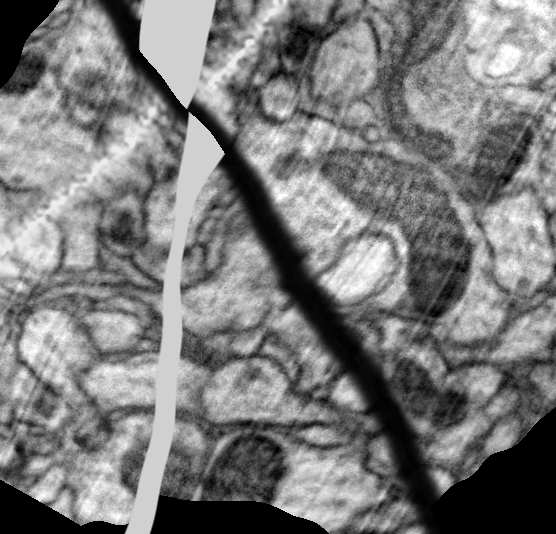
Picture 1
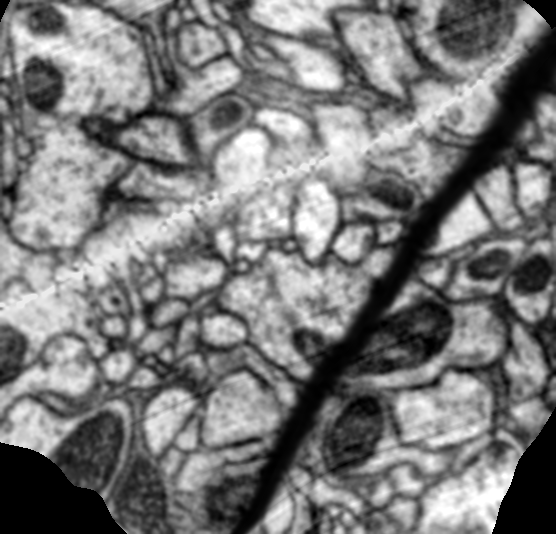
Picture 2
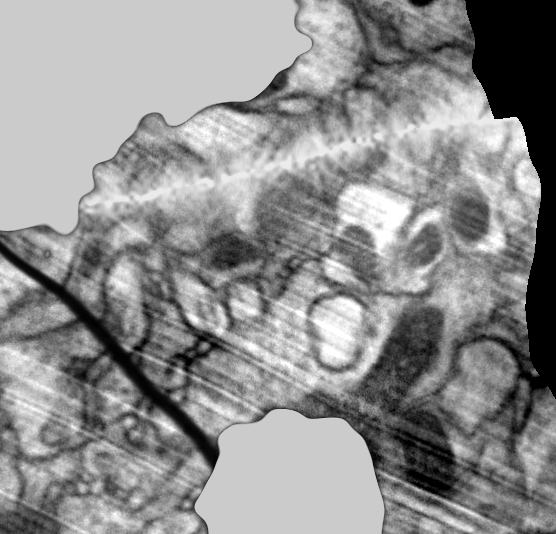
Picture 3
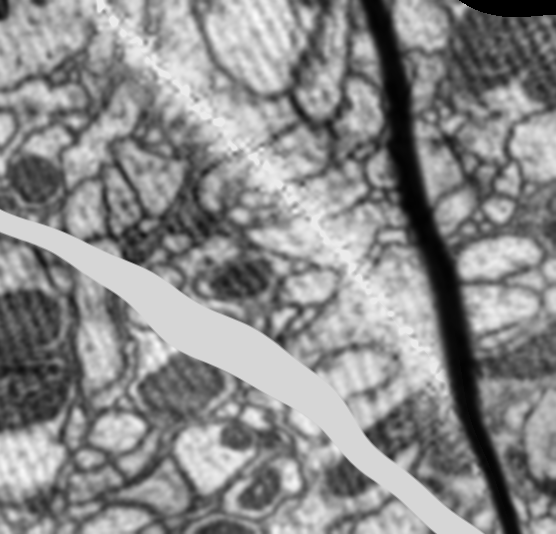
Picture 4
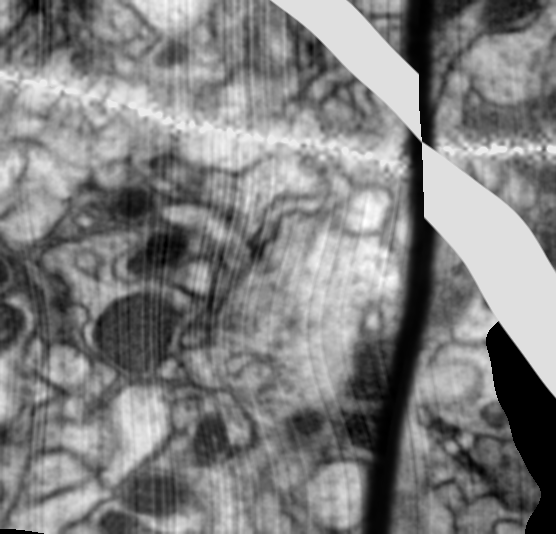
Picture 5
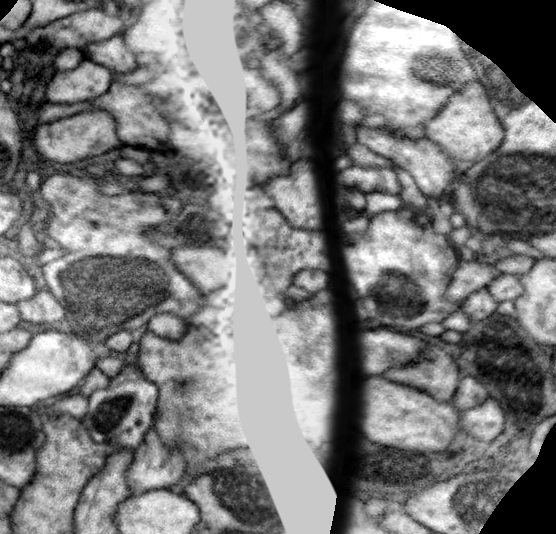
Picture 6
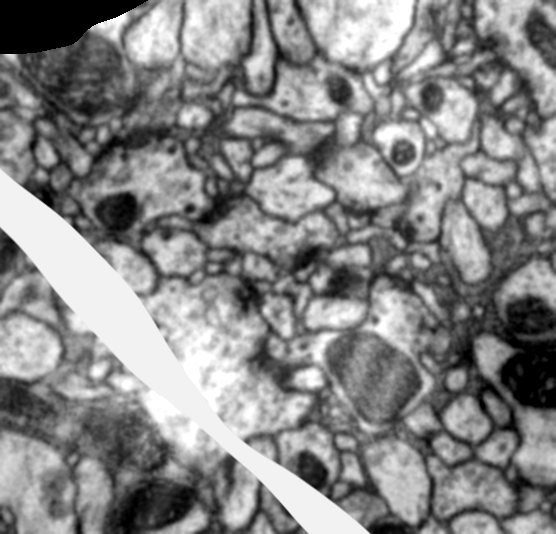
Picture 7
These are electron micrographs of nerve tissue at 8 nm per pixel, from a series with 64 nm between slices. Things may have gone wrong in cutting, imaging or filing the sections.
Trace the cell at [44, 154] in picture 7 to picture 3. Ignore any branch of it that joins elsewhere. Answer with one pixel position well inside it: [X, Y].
[158, 533]

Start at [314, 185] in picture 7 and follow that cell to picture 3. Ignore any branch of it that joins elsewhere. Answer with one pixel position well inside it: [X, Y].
[129, 321]

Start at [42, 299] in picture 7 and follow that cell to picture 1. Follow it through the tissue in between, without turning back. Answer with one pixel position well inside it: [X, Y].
[352, 4]

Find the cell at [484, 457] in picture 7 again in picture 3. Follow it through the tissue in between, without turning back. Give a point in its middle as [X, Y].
[335, 120]

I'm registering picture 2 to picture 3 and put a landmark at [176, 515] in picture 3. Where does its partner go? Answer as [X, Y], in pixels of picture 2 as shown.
[133, 364]

